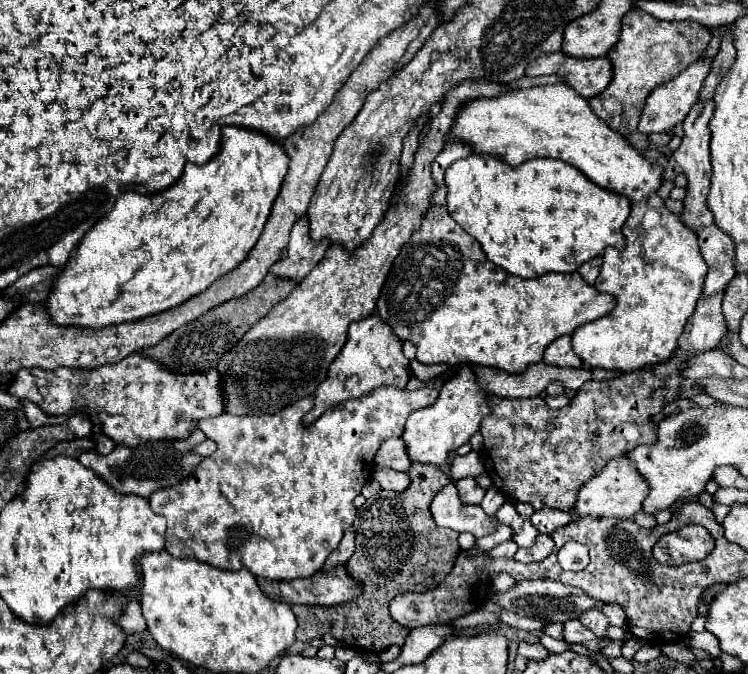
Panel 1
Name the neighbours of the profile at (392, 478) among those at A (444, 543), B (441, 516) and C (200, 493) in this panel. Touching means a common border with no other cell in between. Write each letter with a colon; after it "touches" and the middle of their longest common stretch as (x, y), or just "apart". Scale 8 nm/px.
A: touches (401, 490)
B: apart
C: touches (372, 473)

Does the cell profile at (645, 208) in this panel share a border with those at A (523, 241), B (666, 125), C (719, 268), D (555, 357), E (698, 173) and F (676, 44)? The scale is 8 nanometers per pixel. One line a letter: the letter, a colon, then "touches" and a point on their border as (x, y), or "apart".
A: touches (584, 174)
B: apart
C: touches (704, 262)
D: touches (575, 352)
E: touches (686, 225)
F: touches (603, 120)

